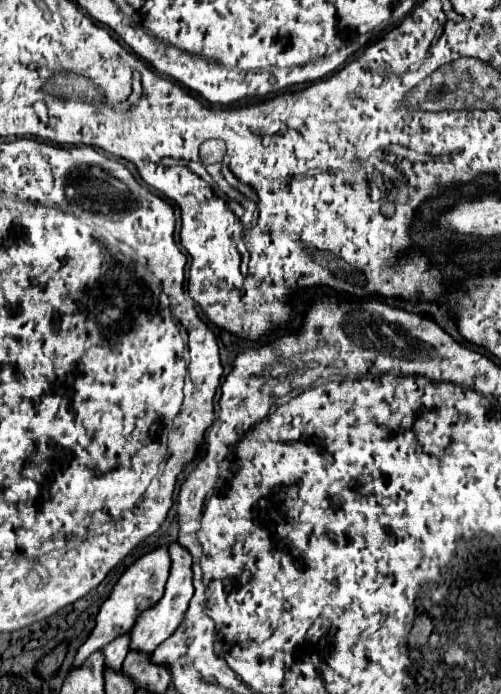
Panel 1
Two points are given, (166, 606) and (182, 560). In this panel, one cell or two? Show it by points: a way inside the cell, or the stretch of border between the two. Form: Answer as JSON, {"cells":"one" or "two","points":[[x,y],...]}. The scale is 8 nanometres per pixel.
{"cells":"one","points":[[167,604]]}

